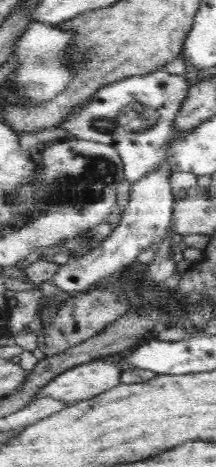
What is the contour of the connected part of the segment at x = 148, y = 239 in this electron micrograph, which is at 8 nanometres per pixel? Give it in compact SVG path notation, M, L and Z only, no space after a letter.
M159 168L141 179L130 189L130 197L127 205L122 209L121 220L110 235L90 249L87 254L70 258L56 273L52 283L66 293L86 291L100 279L120 271L122 267L136 261L137 255L144 249L156 248L158 243L168 235L168 227L173 218L173 205L175 199L172 196L170 186L170 173L167 168Z

